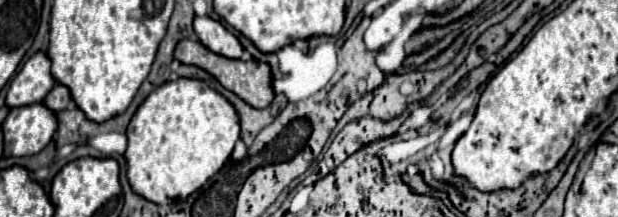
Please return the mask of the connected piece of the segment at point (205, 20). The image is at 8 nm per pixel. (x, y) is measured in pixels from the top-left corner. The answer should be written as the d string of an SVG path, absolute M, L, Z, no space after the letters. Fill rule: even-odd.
M200 16L194 18L194 32L198 34L200 42L210 48L212 52L226 56L226 58L242 58L244 48L238 42L238 38L222 26L222 22L210 18L210 16Z

